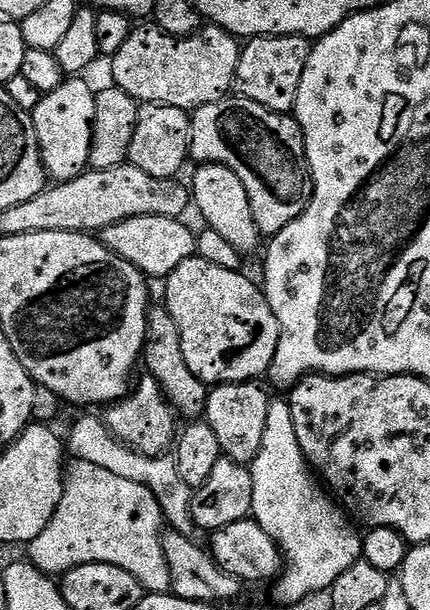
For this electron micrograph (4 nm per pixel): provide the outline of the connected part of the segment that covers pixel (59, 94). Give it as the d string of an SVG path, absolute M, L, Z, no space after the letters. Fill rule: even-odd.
M65 78L58 90L41 95L38 106L31 113L40 147L40 161L53 181L73 180L88 168L95 101L96 92L84 78Z

